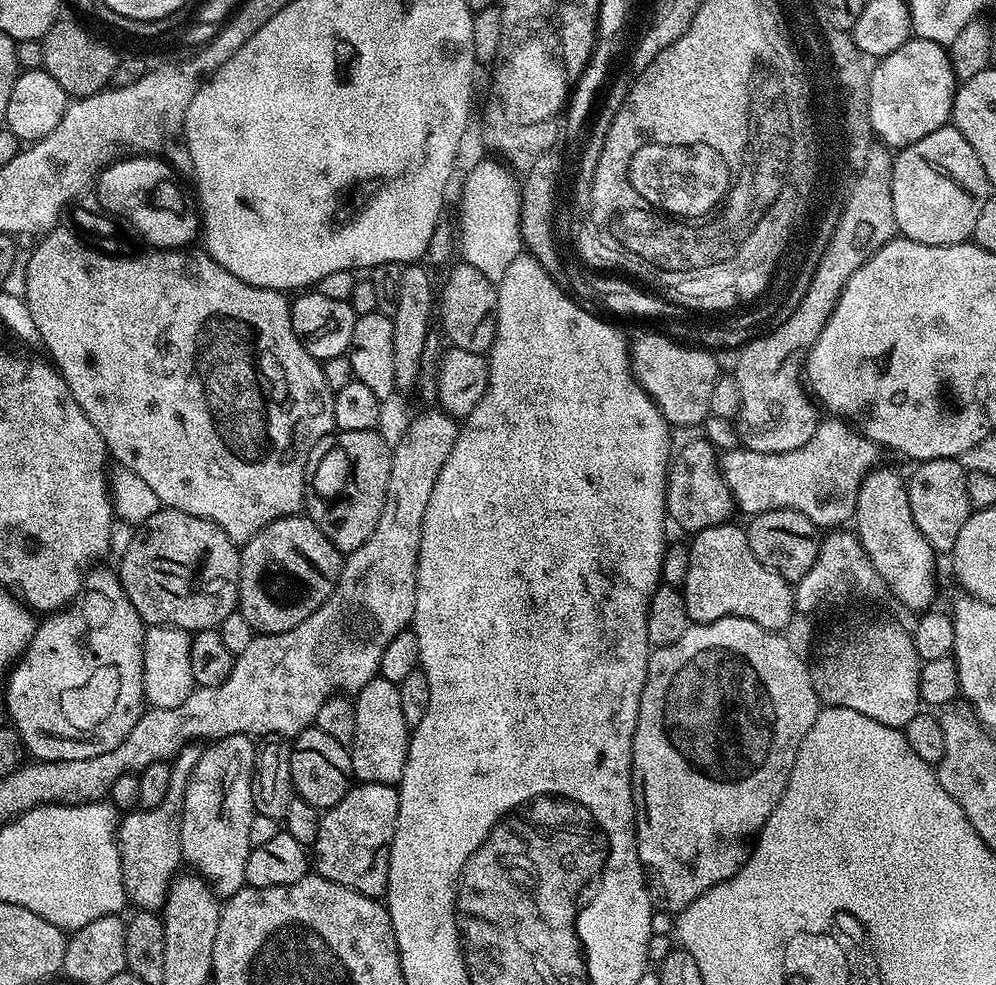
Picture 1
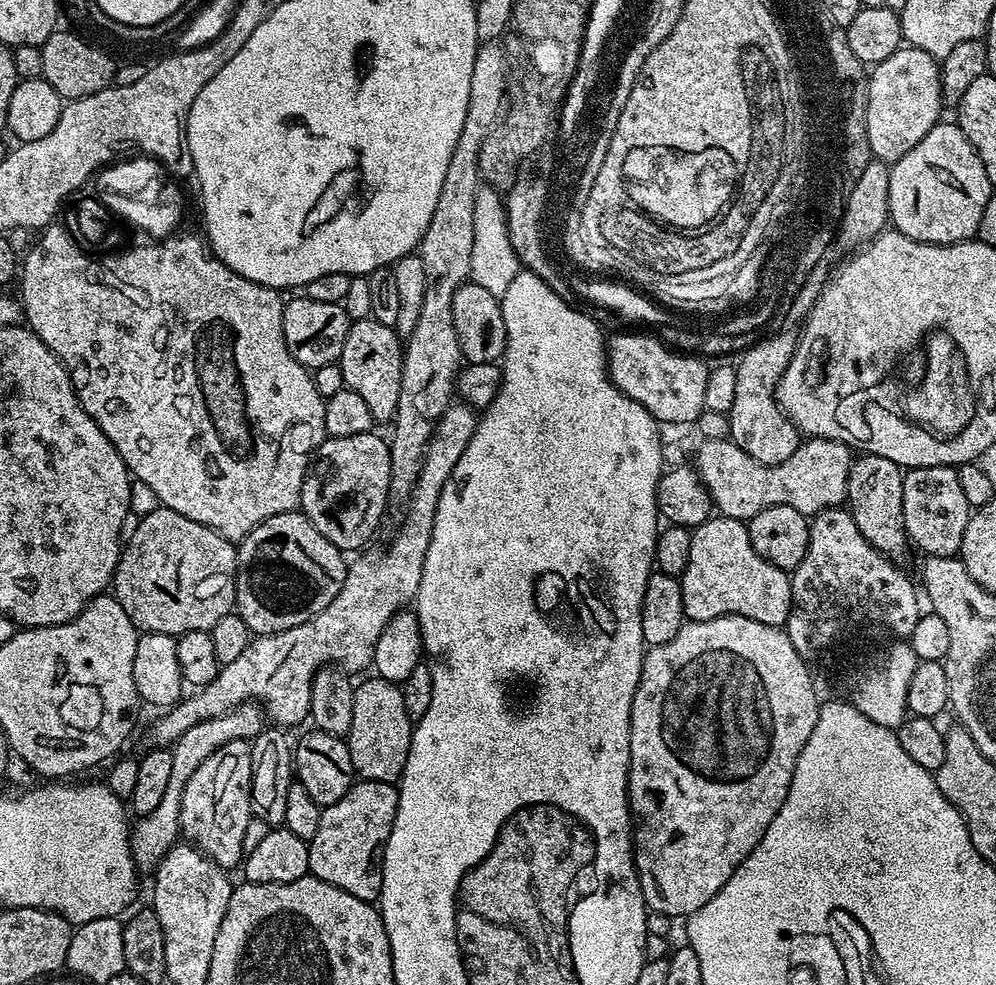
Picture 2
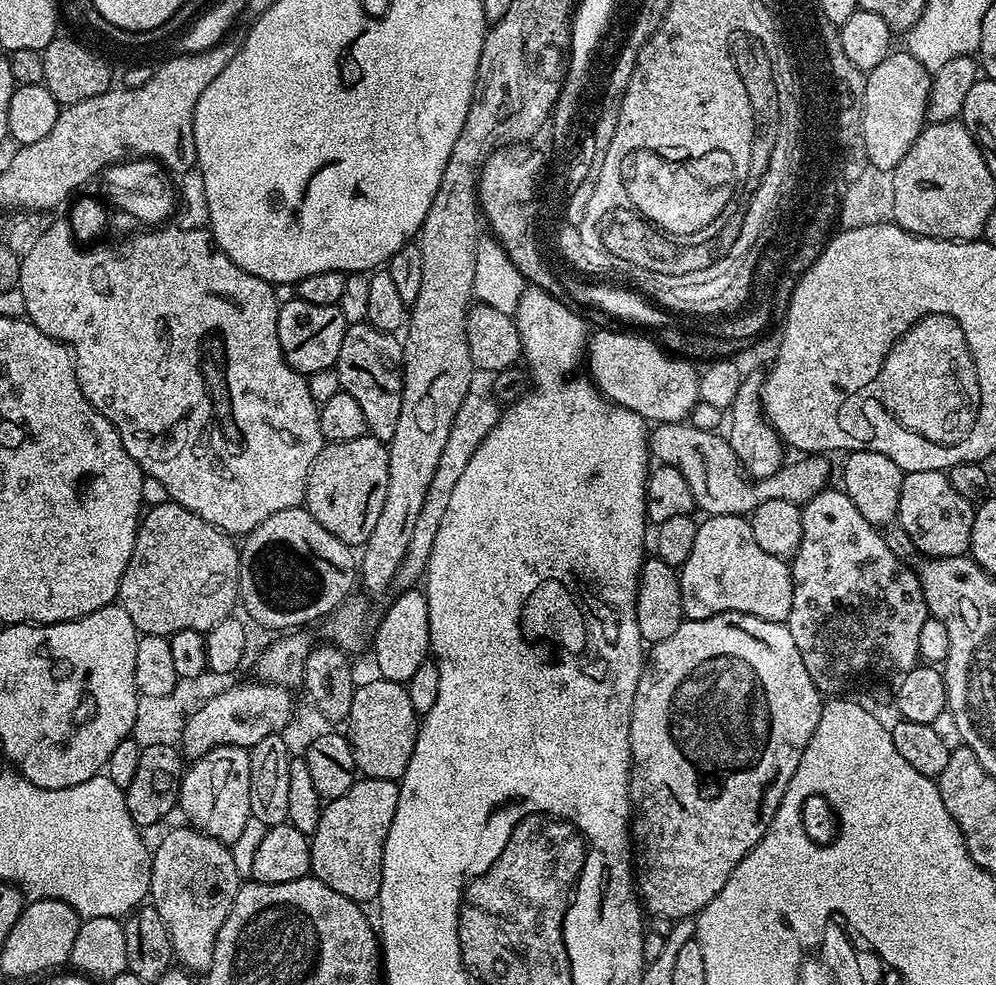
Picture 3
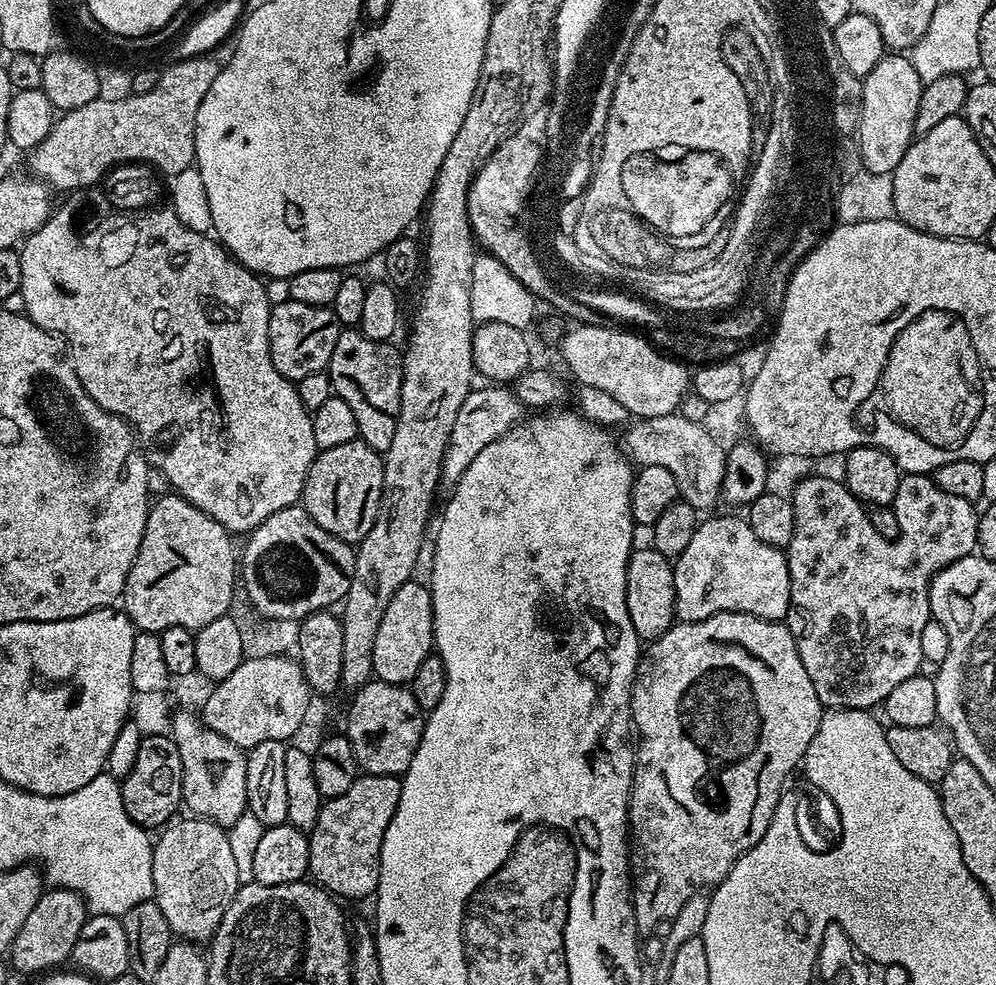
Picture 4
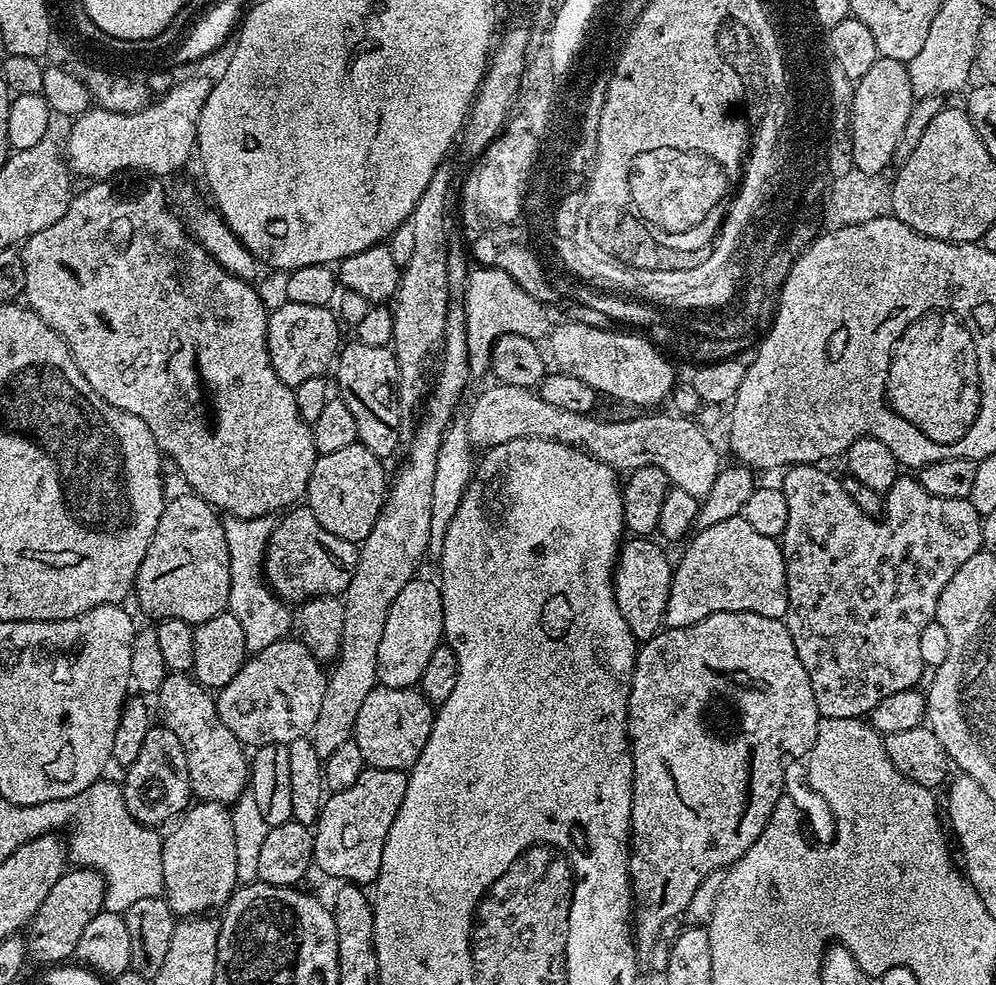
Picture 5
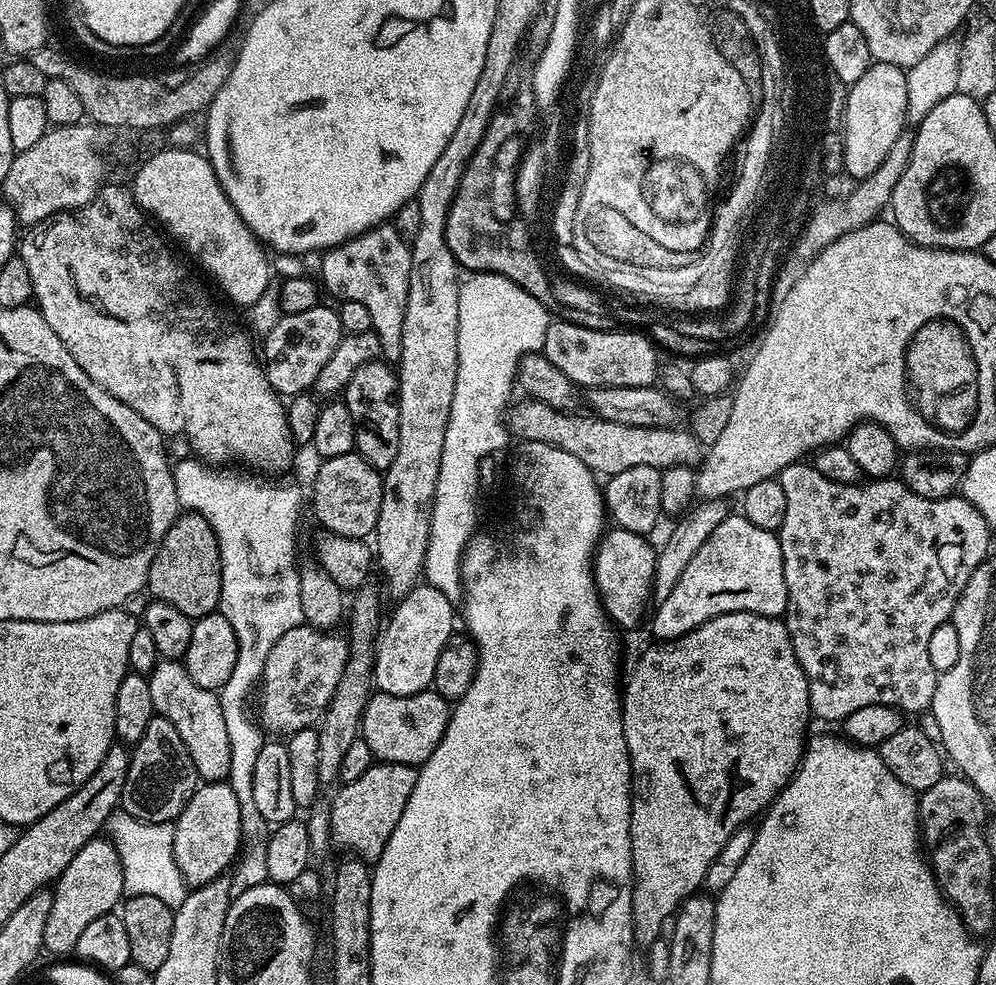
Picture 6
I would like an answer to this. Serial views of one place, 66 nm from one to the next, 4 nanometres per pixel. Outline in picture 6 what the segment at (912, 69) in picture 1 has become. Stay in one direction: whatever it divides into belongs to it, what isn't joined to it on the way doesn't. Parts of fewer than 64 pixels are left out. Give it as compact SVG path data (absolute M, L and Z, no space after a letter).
M872 63L847 89L844 112L844 167L853 181L866 179L890 154L898 134L906 131L907 112L907 76L908 73L898 66Z

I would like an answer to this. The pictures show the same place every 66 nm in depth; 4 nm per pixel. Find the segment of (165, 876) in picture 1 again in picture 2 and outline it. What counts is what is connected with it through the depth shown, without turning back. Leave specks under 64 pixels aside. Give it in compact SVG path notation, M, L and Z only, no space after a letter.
M249 702L239 704L237 708L230 709L218 718L210 718L190 726L186 734L176 739L175 744L170 748L174 758L174 767L170 770L170 783L166 785L166 794L162 797L162 802L157 809L135 821L130 832L132 857L141 873L151 873L159 864L160 859L181 839L180 807L182 806L182 794L186 790L186 782L190 782L190 774L194 774L194 770L198 770L198 766L202 766L202 762L206 762L206 758L210 758L214 750L226 746L232 740L251 742L255 740L259 732L264 731L265 727L266 713L263 707L255 702Z

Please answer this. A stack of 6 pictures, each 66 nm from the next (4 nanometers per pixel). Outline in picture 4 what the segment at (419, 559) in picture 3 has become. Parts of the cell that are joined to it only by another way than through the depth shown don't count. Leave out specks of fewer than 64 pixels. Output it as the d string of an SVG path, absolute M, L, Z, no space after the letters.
M508 386L473 387L466 402L462 402L462 410L458 410L458 422L454 422L454 430L450 434L450 442L444 451L444 461L440 471L440 482L445 489L451 490L466 474L466 466L478 458L481 450L486 450L490 442L502 438L522 419L522 405L513 389Z

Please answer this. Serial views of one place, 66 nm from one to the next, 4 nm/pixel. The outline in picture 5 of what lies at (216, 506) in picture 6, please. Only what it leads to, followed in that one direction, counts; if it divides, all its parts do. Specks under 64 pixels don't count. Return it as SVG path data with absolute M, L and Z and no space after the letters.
M268 516L224 520L226 546L230 550L230 598L227 611L232 612L238 622L242 622L242 634L246 634L246 646L252 654L285 639L291 633L288 631L294 628L293 613L288 613L289 605L268 587L262 575L264 551L268 548L273 527L273 521Z

